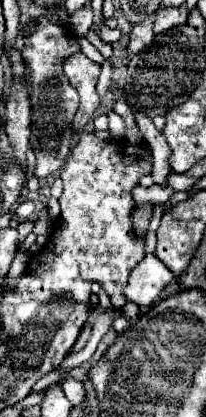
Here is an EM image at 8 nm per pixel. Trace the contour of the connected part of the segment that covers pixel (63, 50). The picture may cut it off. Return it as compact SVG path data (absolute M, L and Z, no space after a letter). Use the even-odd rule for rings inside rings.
M45 16L37 18L35 32L25 38L23 60L31 70L31 82L33 82L31 148L35 150L35 156L37 156L37 166L35 166L37 178L47 178L47 176L59 174L71 152L71 136L73 136L71 120L73 120L73 114L77 112L79 96L77 96L75 88L67 82L61 64L67 56L71 56L75 52L79 52L79 44L75 42L73 32L49 22L49 18L45 18Z

